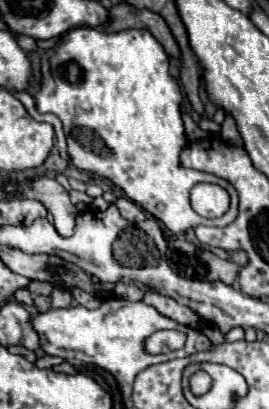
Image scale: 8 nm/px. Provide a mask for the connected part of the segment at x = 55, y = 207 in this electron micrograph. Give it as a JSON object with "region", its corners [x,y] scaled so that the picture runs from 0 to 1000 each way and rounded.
{"region":[[[167,430],[152,440],[130,440],[115,465],[93,469],[93,484],[123,484],[123,489],[160,494],[160,504],[197,523],[204,562],[234,577],[271,577],[286,513],[264,499],[242,460],[204,435]]]}

